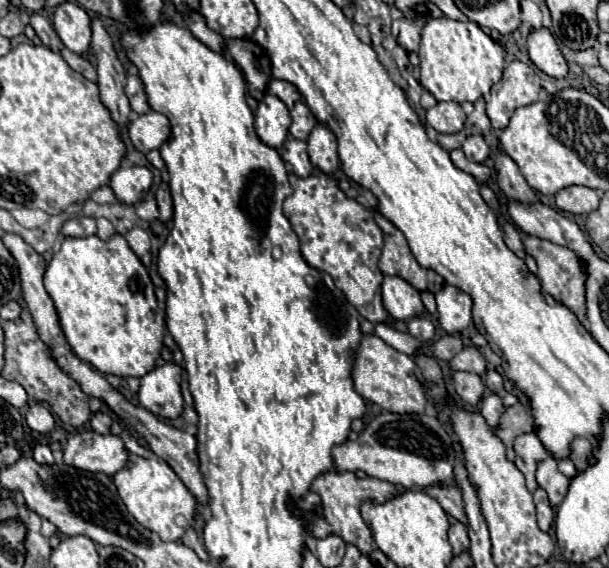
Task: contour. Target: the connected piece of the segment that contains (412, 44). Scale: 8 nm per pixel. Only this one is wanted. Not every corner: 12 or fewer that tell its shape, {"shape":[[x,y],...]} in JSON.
{"shape":[[401,18],[397,40],[409,52],[419,50],[421,26]]}

